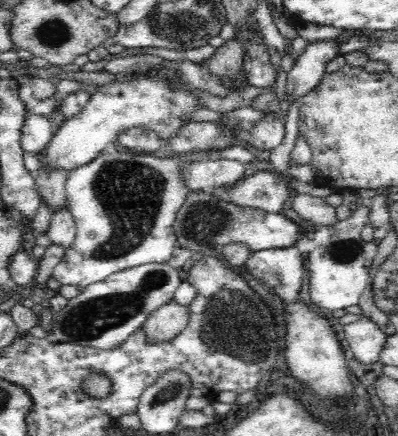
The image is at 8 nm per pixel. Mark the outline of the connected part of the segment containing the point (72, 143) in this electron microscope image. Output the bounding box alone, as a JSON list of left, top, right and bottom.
[40,75,199,170]

